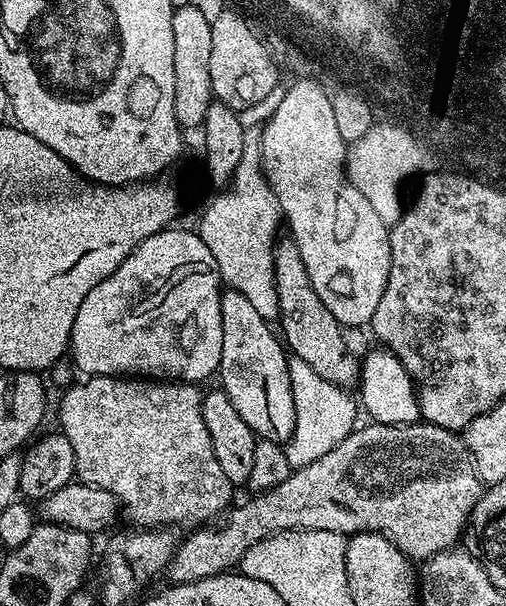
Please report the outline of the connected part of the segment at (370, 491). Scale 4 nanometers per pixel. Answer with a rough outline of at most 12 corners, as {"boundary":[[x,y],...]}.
{"boundary":[[366,423],[175,548],[169,580],[233,570],[286,529],[459,544],[483,492],[466,442]]}

